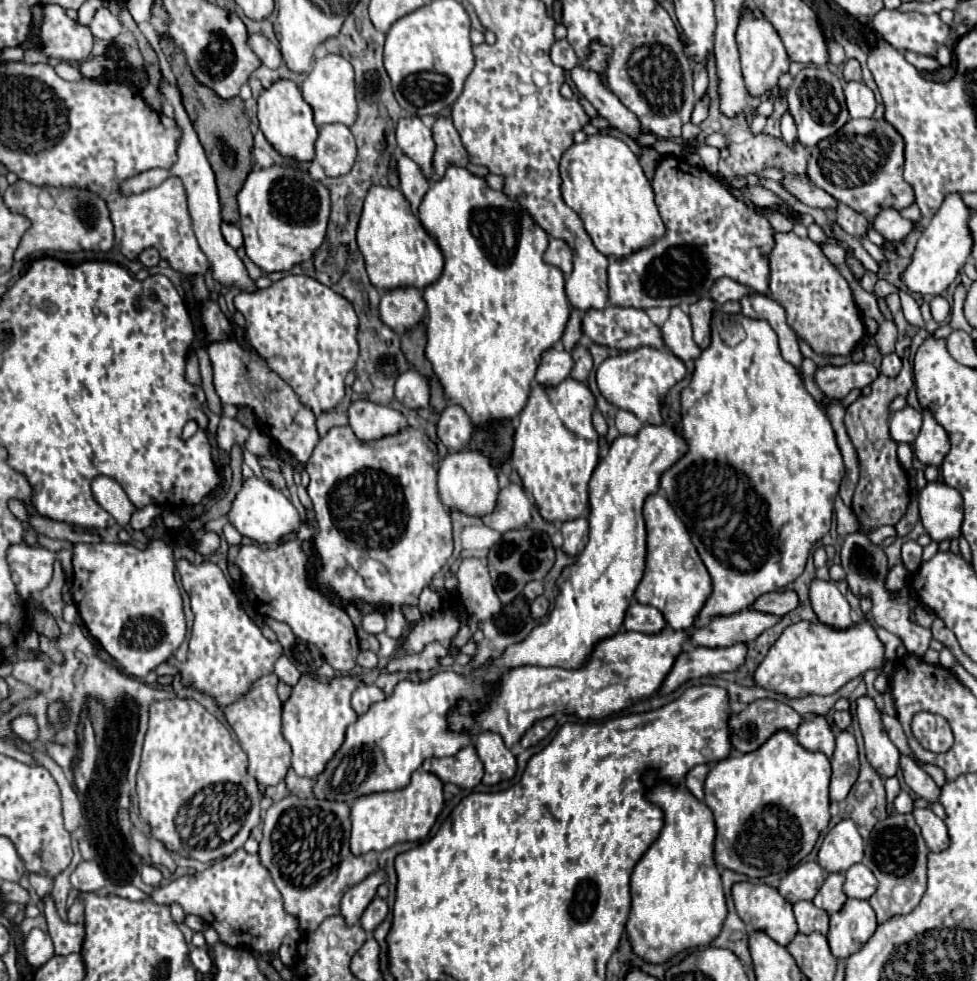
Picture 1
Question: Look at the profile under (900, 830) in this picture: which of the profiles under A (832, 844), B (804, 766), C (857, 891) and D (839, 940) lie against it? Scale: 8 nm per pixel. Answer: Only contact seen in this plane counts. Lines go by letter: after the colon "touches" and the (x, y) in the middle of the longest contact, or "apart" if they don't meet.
A: touches (863, 851)
B: apart
C: touches (874, 876)
D: touches (873, 910)

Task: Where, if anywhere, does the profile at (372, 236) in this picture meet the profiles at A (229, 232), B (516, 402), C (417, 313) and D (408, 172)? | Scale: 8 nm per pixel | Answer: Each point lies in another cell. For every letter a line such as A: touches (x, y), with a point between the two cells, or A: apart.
A: apart
B: touches (438, 248)
C: touches (403, 288)
D: touches (407, 201)

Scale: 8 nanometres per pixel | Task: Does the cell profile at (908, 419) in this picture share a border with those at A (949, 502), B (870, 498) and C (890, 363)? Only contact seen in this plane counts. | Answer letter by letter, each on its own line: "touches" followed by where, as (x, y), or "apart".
A: apart
B: touches (888, 430)
C: apart

